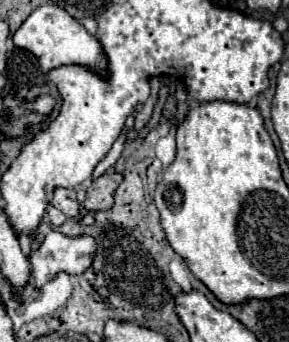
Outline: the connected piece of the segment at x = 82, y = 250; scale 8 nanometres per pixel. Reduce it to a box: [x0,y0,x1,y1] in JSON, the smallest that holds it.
[30,231,96,289]

